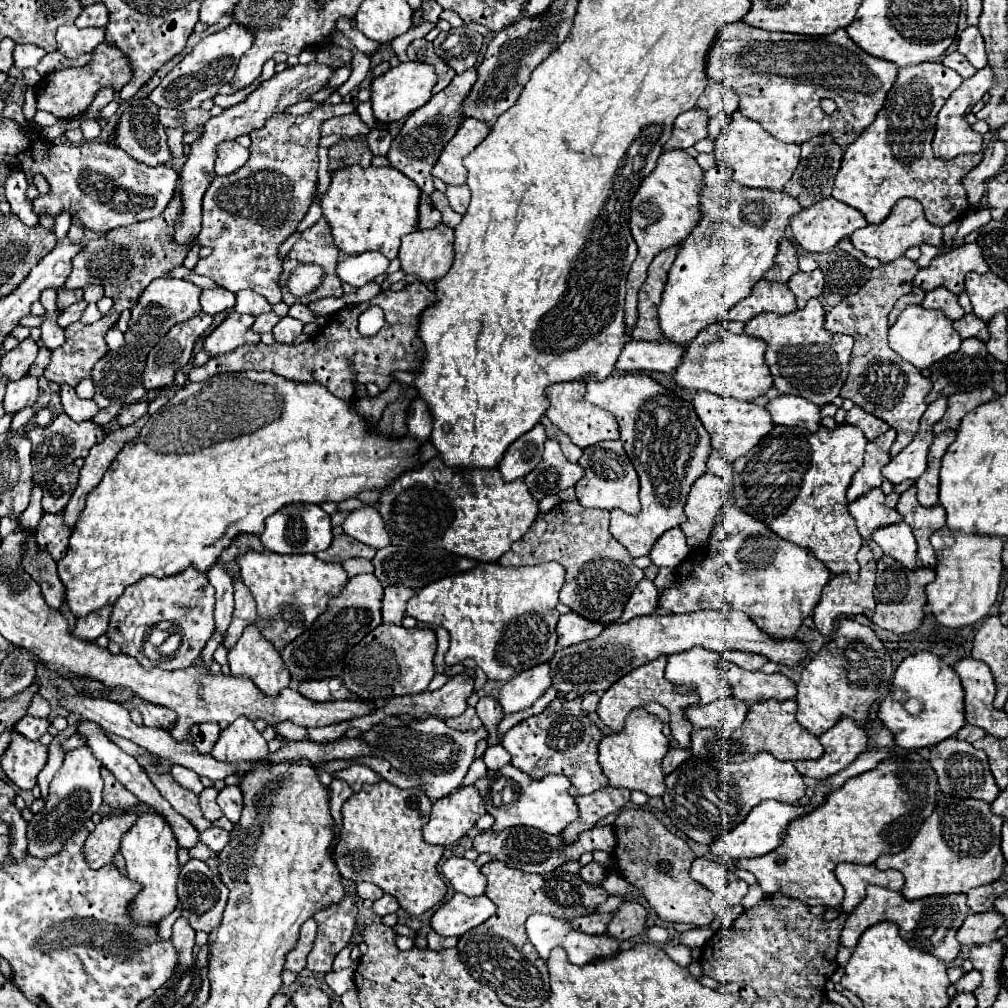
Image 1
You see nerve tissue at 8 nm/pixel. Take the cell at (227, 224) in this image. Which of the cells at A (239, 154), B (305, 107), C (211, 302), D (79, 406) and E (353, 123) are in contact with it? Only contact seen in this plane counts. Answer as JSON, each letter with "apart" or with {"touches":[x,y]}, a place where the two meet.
{"A":{"touches":[238,168]},"B":{"touches":[302,114]},"C":{"touches":[227,290]},"D":"apart","E":{"touches":[333,117]}}

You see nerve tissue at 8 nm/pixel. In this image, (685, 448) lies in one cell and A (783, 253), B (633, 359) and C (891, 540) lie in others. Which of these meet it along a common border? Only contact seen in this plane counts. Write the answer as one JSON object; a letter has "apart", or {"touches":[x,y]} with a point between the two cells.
{"A":"apart","B":{"touches":[631,372]},"C":"apart"}

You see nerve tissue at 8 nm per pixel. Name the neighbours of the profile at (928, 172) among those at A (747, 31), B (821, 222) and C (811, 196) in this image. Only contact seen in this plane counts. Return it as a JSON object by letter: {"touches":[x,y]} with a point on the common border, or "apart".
{"A":{"touches":[877,113]},"B":{"touches":[852,207]},"C":{"touches":[837,173]}}

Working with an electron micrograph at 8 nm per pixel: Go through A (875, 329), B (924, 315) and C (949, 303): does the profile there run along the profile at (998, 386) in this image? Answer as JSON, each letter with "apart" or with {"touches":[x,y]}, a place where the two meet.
{"A":{"touches":[930,391]},"B":{"touches":[947,355]},"C":"apart"}

